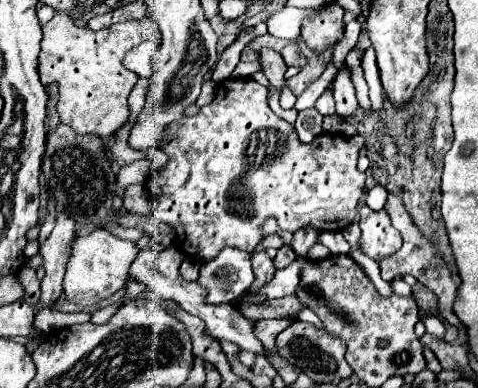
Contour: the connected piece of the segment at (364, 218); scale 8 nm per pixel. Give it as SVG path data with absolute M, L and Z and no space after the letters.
M364 204L360 208L360 230L360 250L374 260L390 256L402 246L402 236L392 226L386 210L374 212Z

